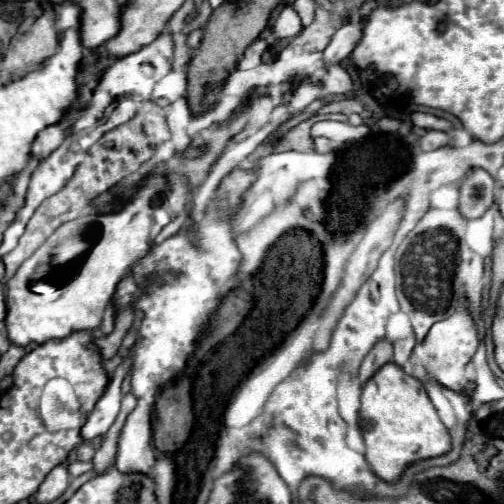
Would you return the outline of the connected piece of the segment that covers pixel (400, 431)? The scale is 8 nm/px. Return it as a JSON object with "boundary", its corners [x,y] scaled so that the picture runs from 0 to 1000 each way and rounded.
{"boundary":[[[766,720],[718,772],[714,863],[726,927],[758,954],[786,958],[802,931],[825,915],[885,903],[897,891],[893,859],[873,835],[833,752],[806,744],[790,724]]]}

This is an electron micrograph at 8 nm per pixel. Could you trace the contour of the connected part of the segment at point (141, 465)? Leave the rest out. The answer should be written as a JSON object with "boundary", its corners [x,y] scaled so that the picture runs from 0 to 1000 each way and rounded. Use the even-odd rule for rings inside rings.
{"boundary":[[[274,792],[270,812],[254,823],[238,871],[234,871],[234,935],[238,938],[286,938],[306,946],[302,927],[290,915],[290,891],[298,883],[298,819],[302,796]],[[242,903],[242,915],[238,915]]]}

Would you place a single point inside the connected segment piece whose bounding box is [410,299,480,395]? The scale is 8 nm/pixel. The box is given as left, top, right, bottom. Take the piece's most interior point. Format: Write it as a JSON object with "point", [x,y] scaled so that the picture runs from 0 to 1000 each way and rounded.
{"point":[893,683]}

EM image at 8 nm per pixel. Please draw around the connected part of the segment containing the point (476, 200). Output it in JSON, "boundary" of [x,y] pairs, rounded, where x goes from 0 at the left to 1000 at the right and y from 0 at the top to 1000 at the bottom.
{"boundary":[[[960,335],[933,339],[913,363],[913,423],[944,435],[980,403],[980,355]]]}

